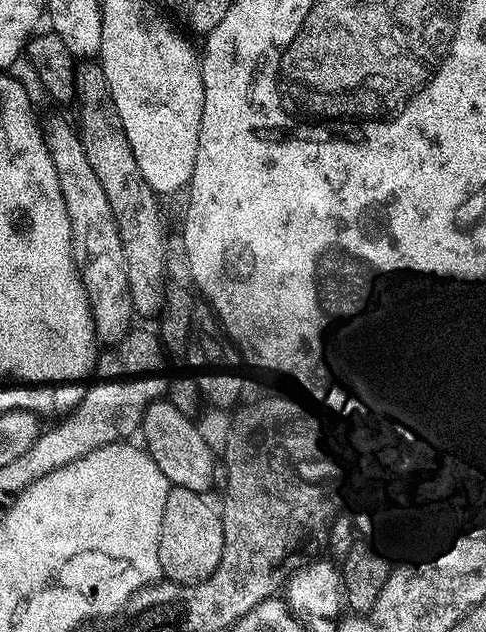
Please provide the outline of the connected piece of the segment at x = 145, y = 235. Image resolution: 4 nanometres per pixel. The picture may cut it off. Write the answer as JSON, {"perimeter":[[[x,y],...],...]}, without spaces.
{"perimeter":[[[81,61],[73,68],[73,94],[72,98],[77,99],[77,123],[75,122],[75,130],[79,141],[83,147],[83,153],[87,157],[87,165],[91,165],[91,169],[95,169],[95,177],[99,177],[99,185],[103,185],[103,193],[107,193],[107,201],[111,201],[111,213],[115,213],[117,218],[117,227],[121,231],[121,240],[123,241],[123,249],[125,250],[125,268],[127,269],[127,281],[129,282],[129,296],[133,302],[133,310],[138,316],[141,315],[154,315],[154,317],[160,316],[161,308],[165,306],[165,289],[167,286],[166,280],[161,278],[165,275],[165,231],[161,228],[161,207],[159,202],[159,196],[157,192],[151,190],[147,185],[147,181],[143,177],[143,173],[139,173],[139,165],[135,161],[135,157],[131,153],[131,145],[127,141],[127,137],[123,133],[123,125],[119,121],[119,113],[115,109],[115,101],[111,97],[109,92],[109,86],[107,85],[107,77],[103,73],[100,62],[97,61]]]}

